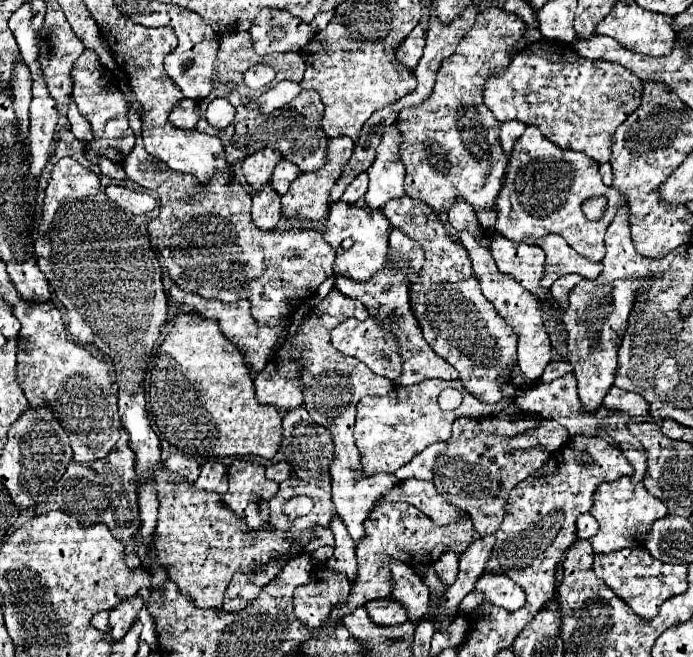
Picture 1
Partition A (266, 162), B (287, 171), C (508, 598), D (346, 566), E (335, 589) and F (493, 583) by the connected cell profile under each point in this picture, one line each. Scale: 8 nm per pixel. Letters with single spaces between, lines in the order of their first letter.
A
B
C F
D
E

